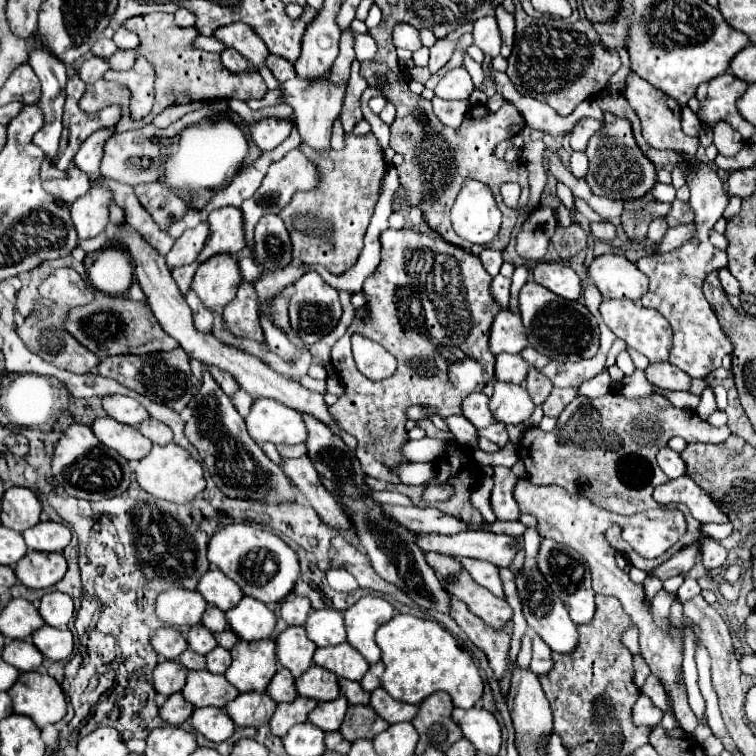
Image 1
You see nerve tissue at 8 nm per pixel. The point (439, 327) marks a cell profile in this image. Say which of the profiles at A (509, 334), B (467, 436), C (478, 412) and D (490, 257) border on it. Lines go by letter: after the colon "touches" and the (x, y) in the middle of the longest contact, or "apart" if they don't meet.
A: touches (488, 335)
B: touches (452, 415)
C: touches (467, 396)
D: touches (484, 267)

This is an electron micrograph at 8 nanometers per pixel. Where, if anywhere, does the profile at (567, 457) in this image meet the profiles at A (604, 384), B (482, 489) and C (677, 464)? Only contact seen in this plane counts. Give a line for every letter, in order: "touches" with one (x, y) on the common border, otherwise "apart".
A: touches (598, 397)
B: apart
C: touches (658, 463)

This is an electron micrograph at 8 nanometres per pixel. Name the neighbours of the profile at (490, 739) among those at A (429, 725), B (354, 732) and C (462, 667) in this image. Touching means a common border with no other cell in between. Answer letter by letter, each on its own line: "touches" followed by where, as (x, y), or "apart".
A: touches (456, 723)
B: apart
C: touches (465, 708)

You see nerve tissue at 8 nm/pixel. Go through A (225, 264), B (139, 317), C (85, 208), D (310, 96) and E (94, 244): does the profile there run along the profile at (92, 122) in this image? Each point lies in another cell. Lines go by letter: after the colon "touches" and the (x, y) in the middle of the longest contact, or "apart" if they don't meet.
A: apart
B: apart
C: apart
D: apart
E: apart

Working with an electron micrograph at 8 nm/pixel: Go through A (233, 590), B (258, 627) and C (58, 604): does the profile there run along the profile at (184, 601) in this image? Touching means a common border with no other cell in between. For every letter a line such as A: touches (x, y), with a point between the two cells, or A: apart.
A: touches (202, 596)
B: apart
C: apart

